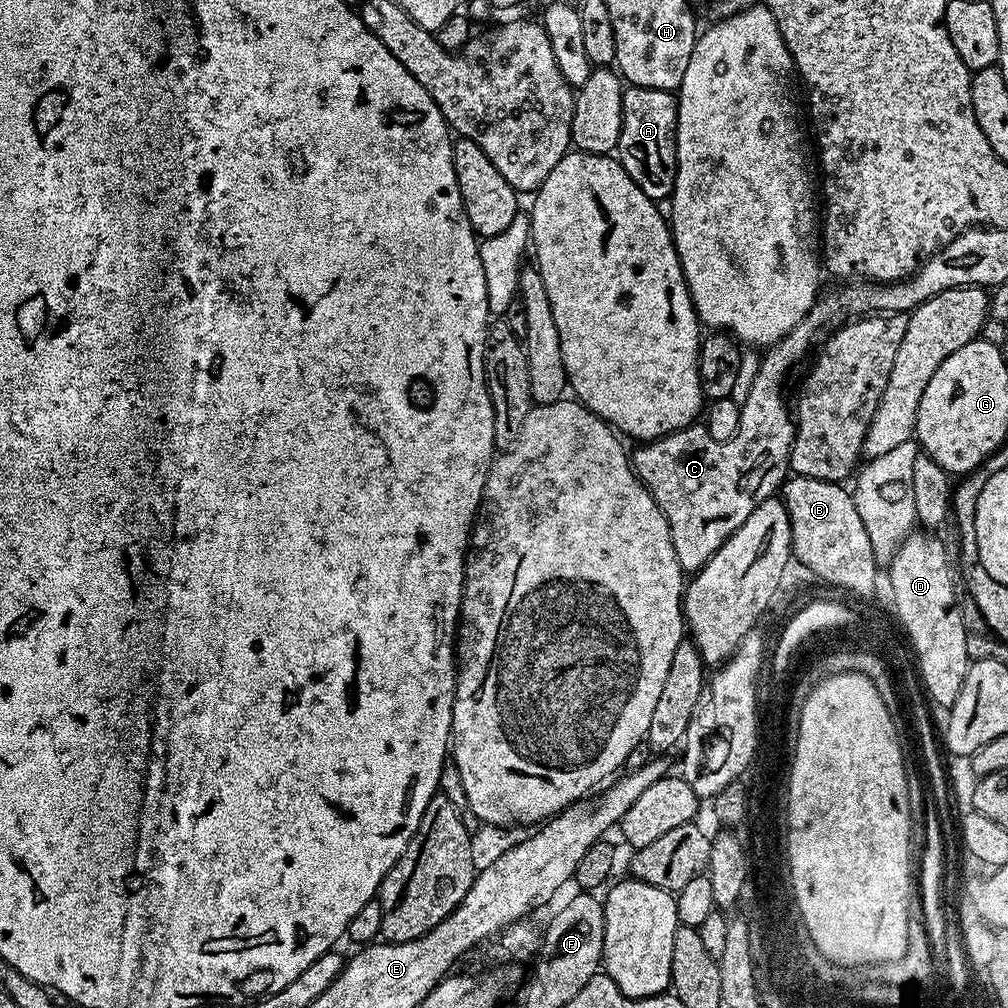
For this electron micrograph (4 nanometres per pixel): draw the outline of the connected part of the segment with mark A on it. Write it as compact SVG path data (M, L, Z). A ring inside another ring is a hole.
M625 87L622 98L622 130L616 143L615 155L626 174L634 178L638 190L651 200L658 201L671 197L676 181L676 106L678 100L671 92L649 88Z

